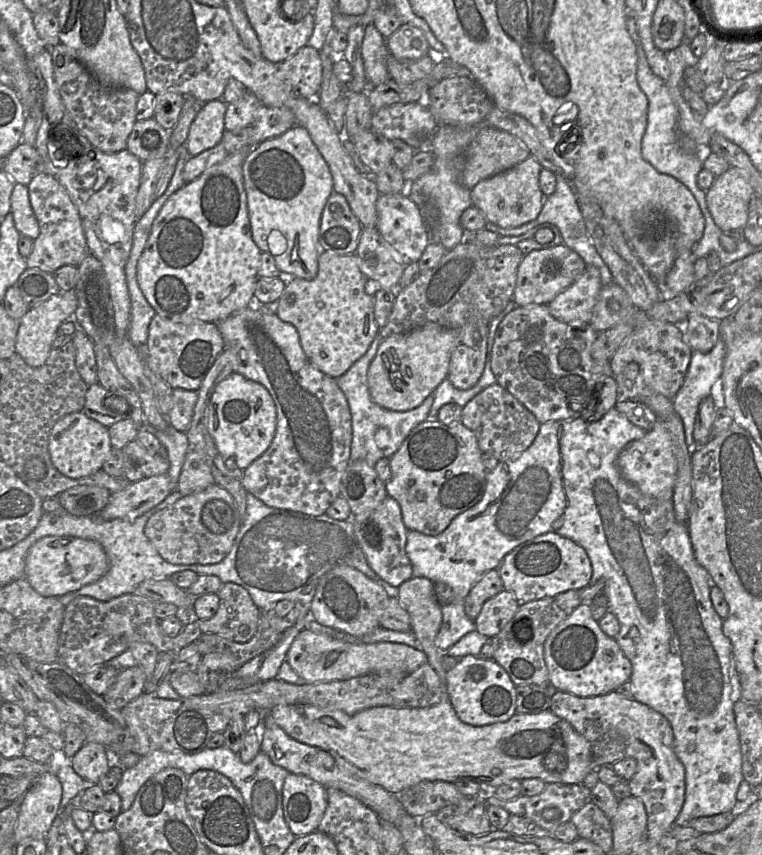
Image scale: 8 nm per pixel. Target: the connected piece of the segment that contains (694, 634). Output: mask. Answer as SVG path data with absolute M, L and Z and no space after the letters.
M613 407L601 419L597 421L586 421L582 418L573 420L550 421L540 425L539 432L532 444L518 457L511 460L500 461L494 470L487 472L486 486L481 500L470 509L457 515L449 526L440 534L430 536L418 531L408 530L406 541L406 555L408 556L413 570L413 577L424 577L433 583L441 582L448 585L454 592L454 602L441 606L442 624L435 638L435 646L442 651L448 650L466 634L475 631L475 623L465 614L464 600L471 588L491 570L498 569L503 558L519 545L542 534L553 532L565 538L569 538L580 545L587 553L591 566L592 577L590 584L595 584L599 579L605 580L604 593L608 599L608 611L612 612L619 624L620 630L614 638L618 646L630 661L632 673L630 684L632 698L653 710L662 714L669 722L673 731L673 750L684 767L685 796L681 810L674 825L688 826L688 823L698 817L713 816L730 812L736 804L736 793L740 783L743 781L741 771L741 752L738 731L735 724L733 705L735 702L734 690L730 682L730 666L732 645L728 637L722 631L723 619L716 613L710 598L712 582L708 571L701 566L695 558L687 523L676 520L673 506L673 491L667 490L653 497L642 493L637 486L627 481L621 474L617 459L621 451L634 440L644 437L646 430L631 423L625 415Z

